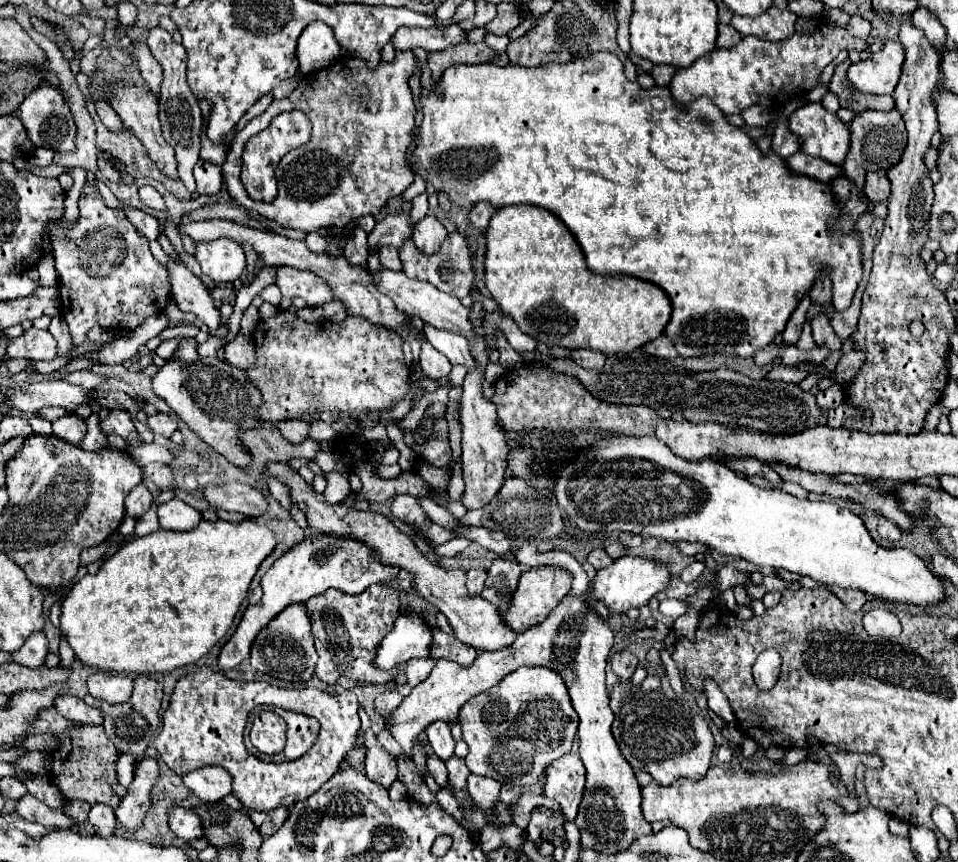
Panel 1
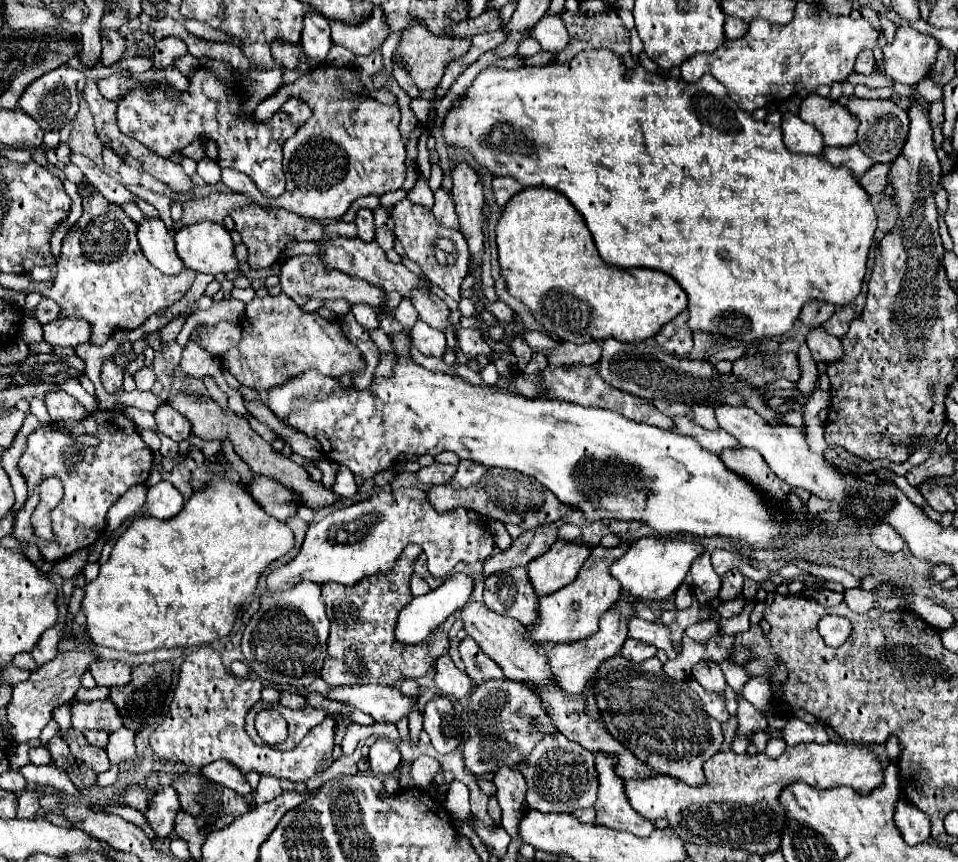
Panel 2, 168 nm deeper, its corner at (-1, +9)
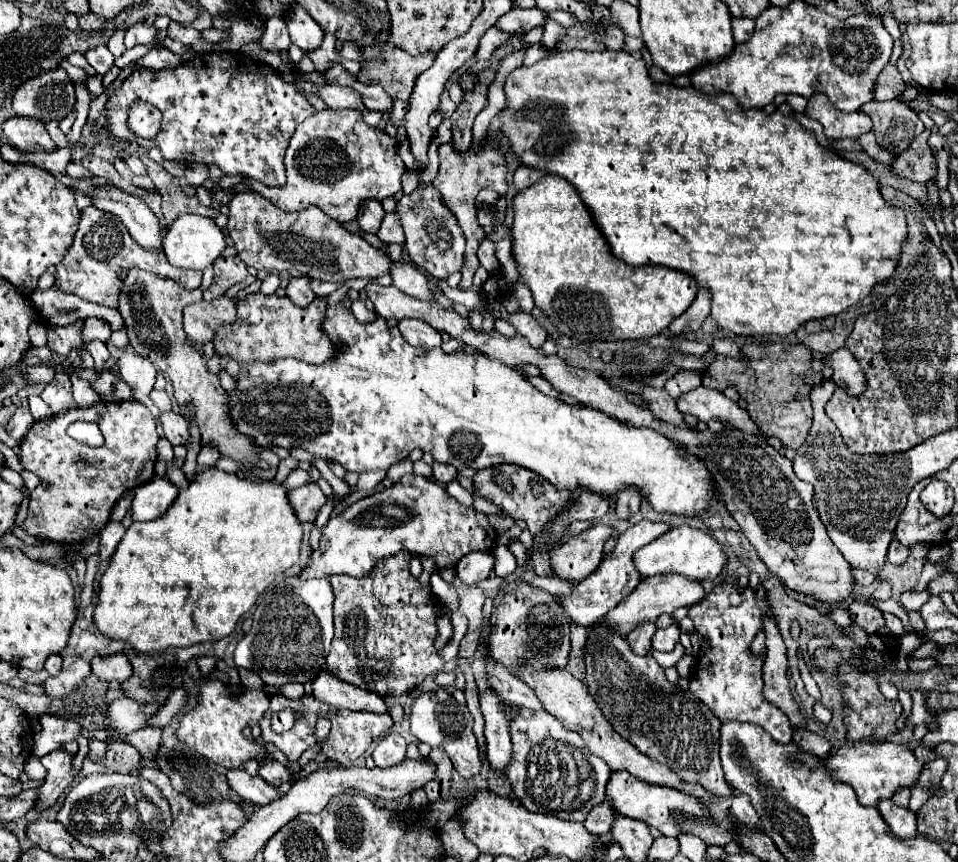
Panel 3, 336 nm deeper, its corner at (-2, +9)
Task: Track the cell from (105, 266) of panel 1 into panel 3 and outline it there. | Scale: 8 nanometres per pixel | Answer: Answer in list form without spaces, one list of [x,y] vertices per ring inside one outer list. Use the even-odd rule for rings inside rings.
[[[87,206],[81,214],[83,216],[79,222],[75,240],[69,246],[65,258],[57,266],[55,286],[59,290],[75,294],[75,296],[95,302],[95,304],[117,308],[117,294],[123,284],[117,278],[121,270],[143,268],[143,270],[161,274],[165,278],[171,278],[185,288],[197,288],[201,284],[201,276],[203,276],[201,270],[181,270],[181,268],[171,266],[163,252],[149,254],[149,250],[141,250],[141,246],[137,246],[137,242],[133,242],[133,238],[125,230],[125,226],[121,226],[121,222],[117,218],[113,218],[111,214],[105,214],[105,212],[97,210],[95,206]]]

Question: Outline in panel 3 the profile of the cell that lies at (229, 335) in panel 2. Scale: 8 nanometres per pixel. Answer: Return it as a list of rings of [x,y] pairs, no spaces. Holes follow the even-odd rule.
[[[215,298],[211,302],[197,302],[189,304],[183,310],[183,326],[187,336],[195,344],[205,344],[207,340],[213,340],[215,330],[221,324],[231,324],[237,318],[237,300],[235,298]]]

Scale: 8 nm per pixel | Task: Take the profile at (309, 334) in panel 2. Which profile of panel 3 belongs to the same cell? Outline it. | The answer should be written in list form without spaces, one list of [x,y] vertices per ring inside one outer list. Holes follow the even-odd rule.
[[[261,292],[249,294],[247,298],[239,300],[237,320],[231,326],[219,326],[213,338],[215,352],[223,358],[229,356],[243,362],[273,362],[279,358],[297,358],[309,364],[321,364],[335,356],[333,342],[321,334],[321,320],[325,318],[325,298],[317,298],[307,308],[297,308],[287,296],[279,298],[277,294],[265,296]]]

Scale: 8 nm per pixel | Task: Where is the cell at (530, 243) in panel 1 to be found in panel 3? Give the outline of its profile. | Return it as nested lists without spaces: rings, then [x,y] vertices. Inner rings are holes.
[[[547,174],[533,186],[521,190],[513,200],[513,210],[515,220],[511,234],[521,282],[531,288],[535,306],[539,306],[549,316],[559,332],[567,334],[575,342],[639,340],[657,336],[691,306],[699,290],[697,282],[693,282],[693,276],[681,270],[665,266],[629,266],[613,256],[579,192],[561,176]],[[575,304],[579,304],[577,312],[573,310]]]

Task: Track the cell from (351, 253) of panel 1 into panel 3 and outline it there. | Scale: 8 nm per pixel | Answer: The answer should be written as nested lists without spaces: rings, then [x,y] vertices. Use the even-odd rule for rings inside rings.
[[[369,200],[369,202],[363,202],[361,204],[357,222],[359,222],[359,226],[361,226],[363,232],[373,232],[375,234],[379,230],[379,226],[381,226],[383,216],[385,216],[385,210],[383,210],[381,202]]]

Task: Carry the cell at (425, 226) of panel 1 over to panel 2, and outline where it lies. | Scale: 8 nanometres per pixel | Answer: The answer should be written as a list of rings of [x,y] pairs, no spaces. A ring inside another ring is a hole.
[[[436,190],[434,192],[434,208],[432,208],[434,218],[446,226],[446,228],[456,228],[458,230],[458,216],[454,210],[454,200],[446,190]]]

